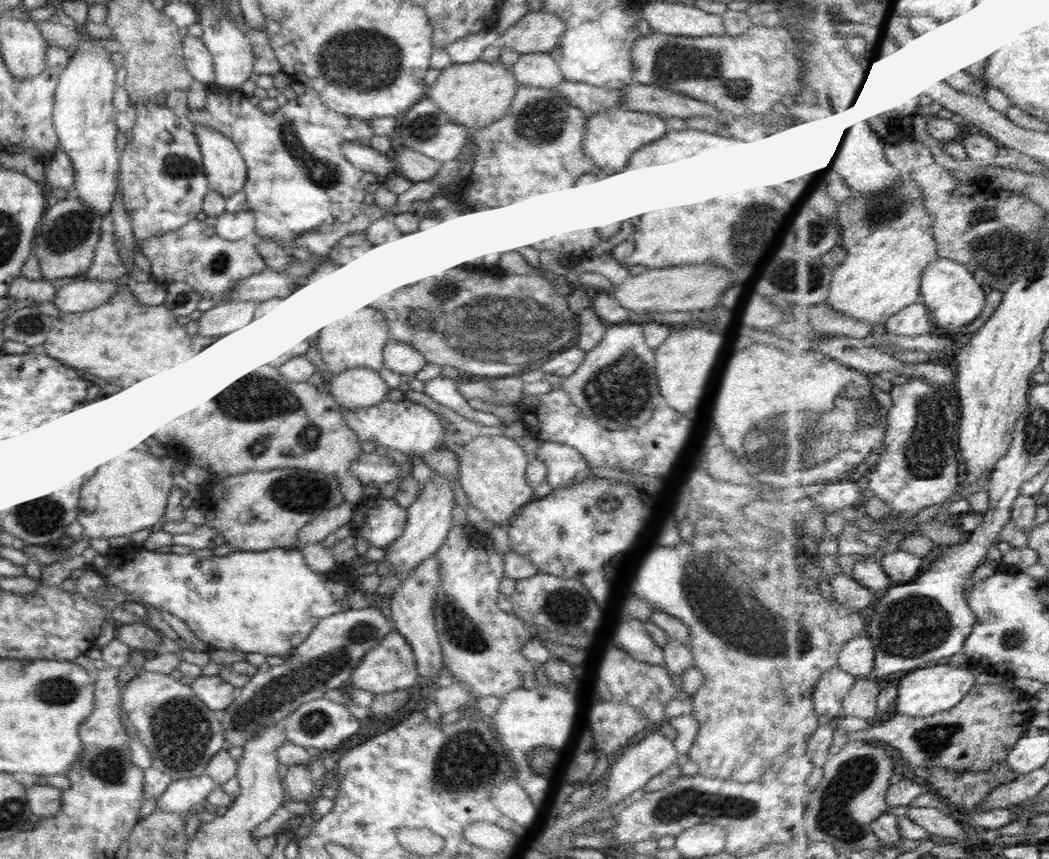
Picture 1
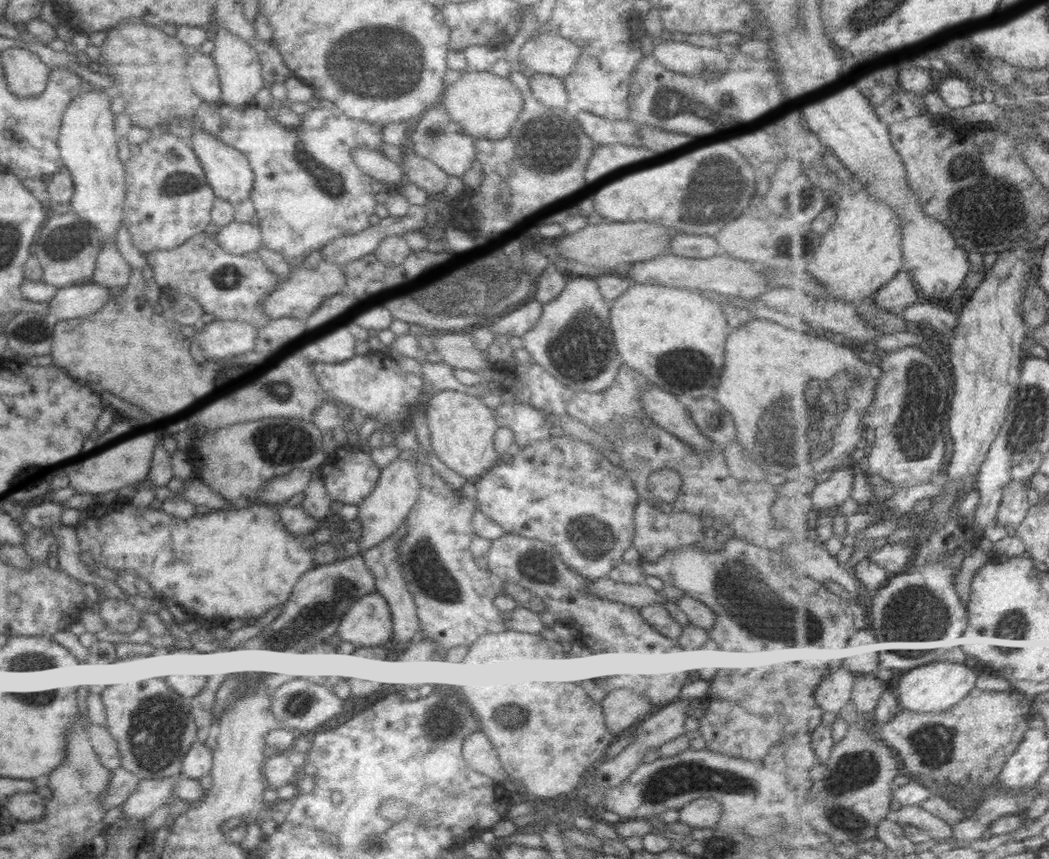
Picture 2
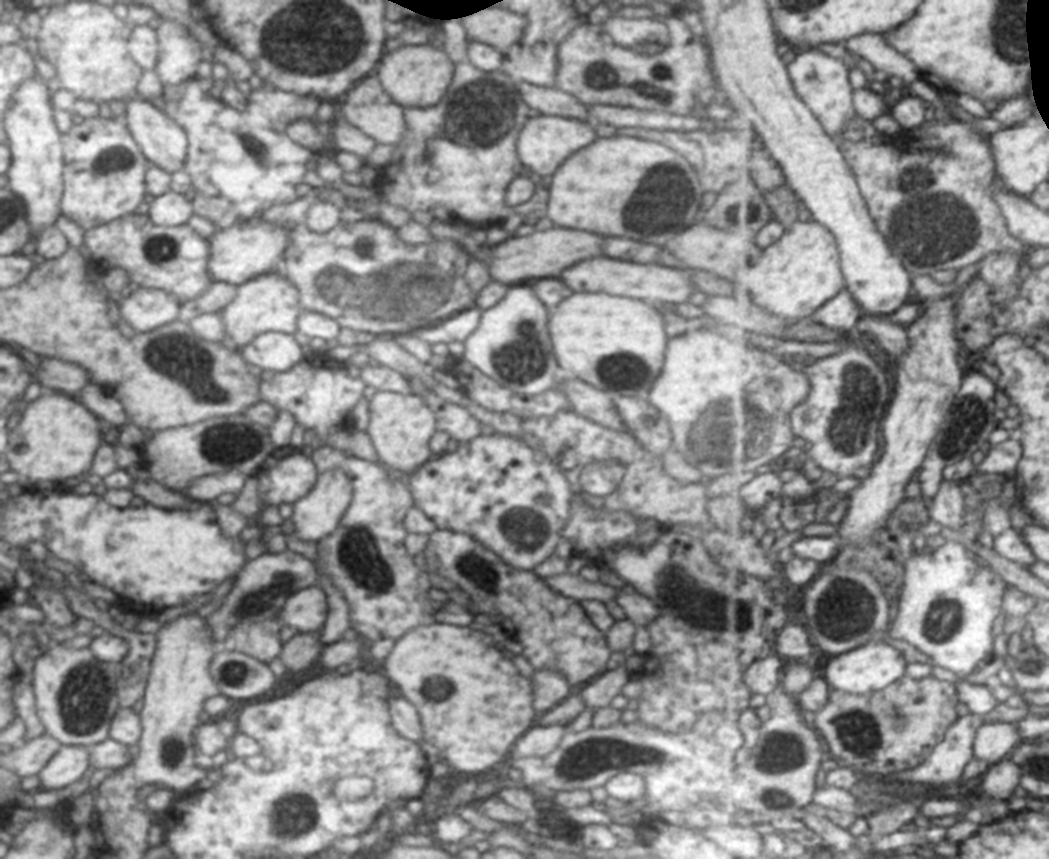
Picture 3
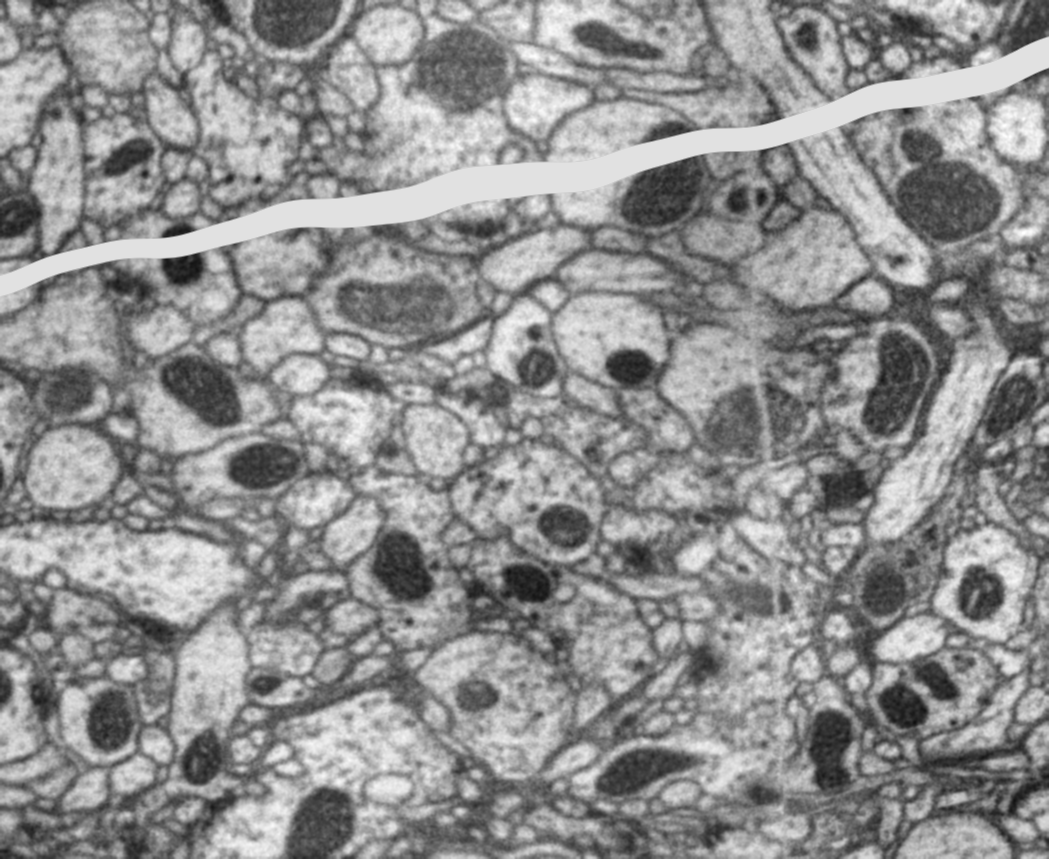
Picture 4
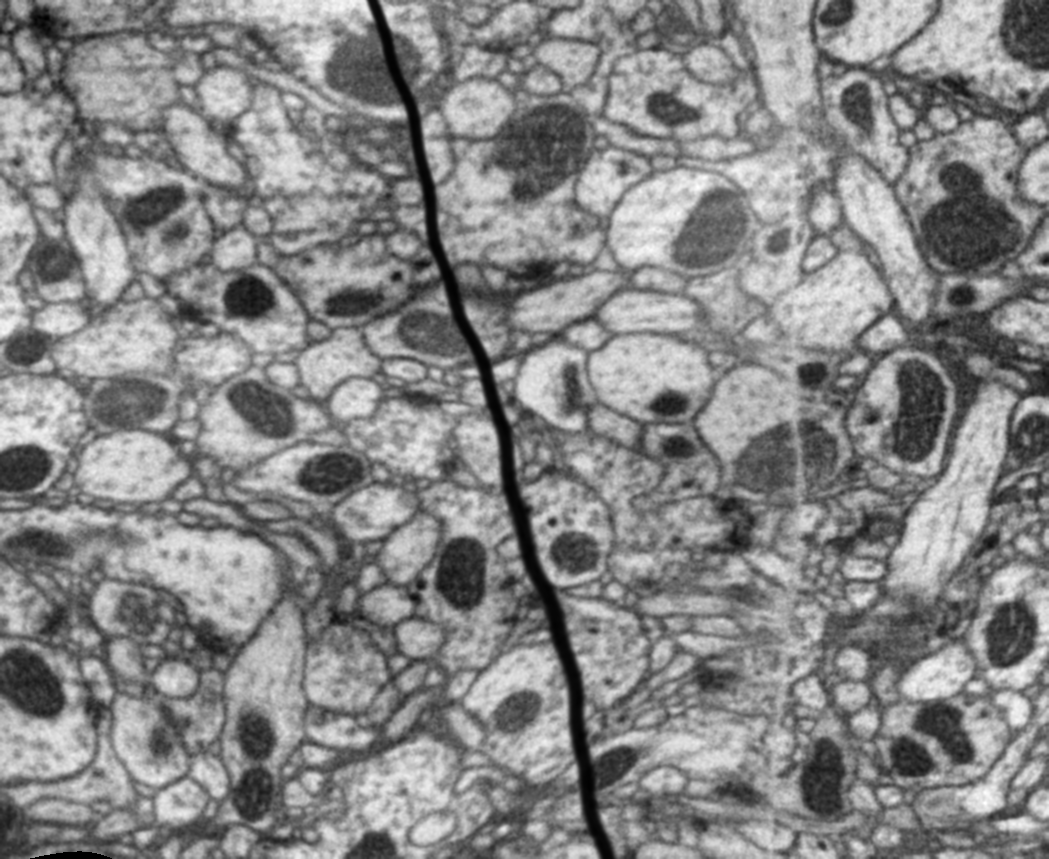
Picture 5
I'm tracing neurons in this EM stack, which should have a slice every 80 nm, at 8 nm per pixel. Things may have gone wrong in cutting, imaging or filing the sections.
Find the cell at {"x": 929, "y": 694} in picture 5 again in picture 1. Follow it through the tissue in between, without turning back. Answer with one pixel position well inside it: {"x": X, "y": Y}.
{"x": 924, "y": 693}

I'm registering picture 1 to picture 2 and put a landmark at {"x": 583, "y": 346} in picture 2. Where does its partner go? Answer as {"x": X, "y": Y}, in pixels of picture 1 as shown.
{"x": 620, "y": 390}

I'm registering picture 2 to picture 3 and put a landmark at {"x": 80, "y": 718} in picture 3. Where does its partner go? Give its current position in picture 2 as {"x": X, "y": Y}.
{"x": 151, "y": 756}

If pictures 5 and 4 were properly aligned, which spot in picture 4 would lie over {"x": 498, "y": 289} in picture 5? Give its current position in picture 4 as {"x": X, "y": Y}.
{"x": 455, "y": 251}

